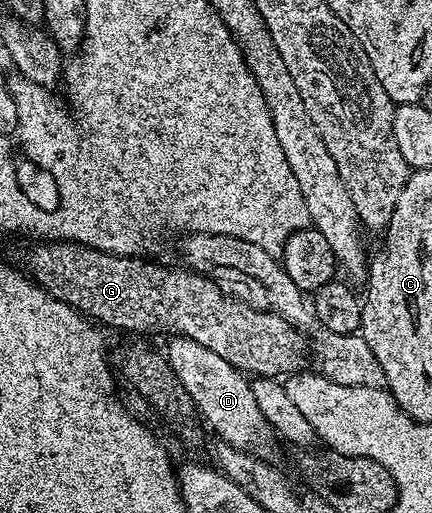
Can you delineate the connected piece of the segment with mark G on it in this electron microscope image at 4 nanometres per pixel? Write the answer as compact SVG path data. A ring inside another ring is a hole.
M39 242L29 254L28 273L47 294L74 307L89 318L129 332L167 332L169 336L197 341L203 348L233 364L244 374L262 378L283 378L296 373L303 364L304 337L297 327L281 315L257 310L236 297L227 295L214 281L191 270L173 270L136 255L110 254L89 249L76 242Z

